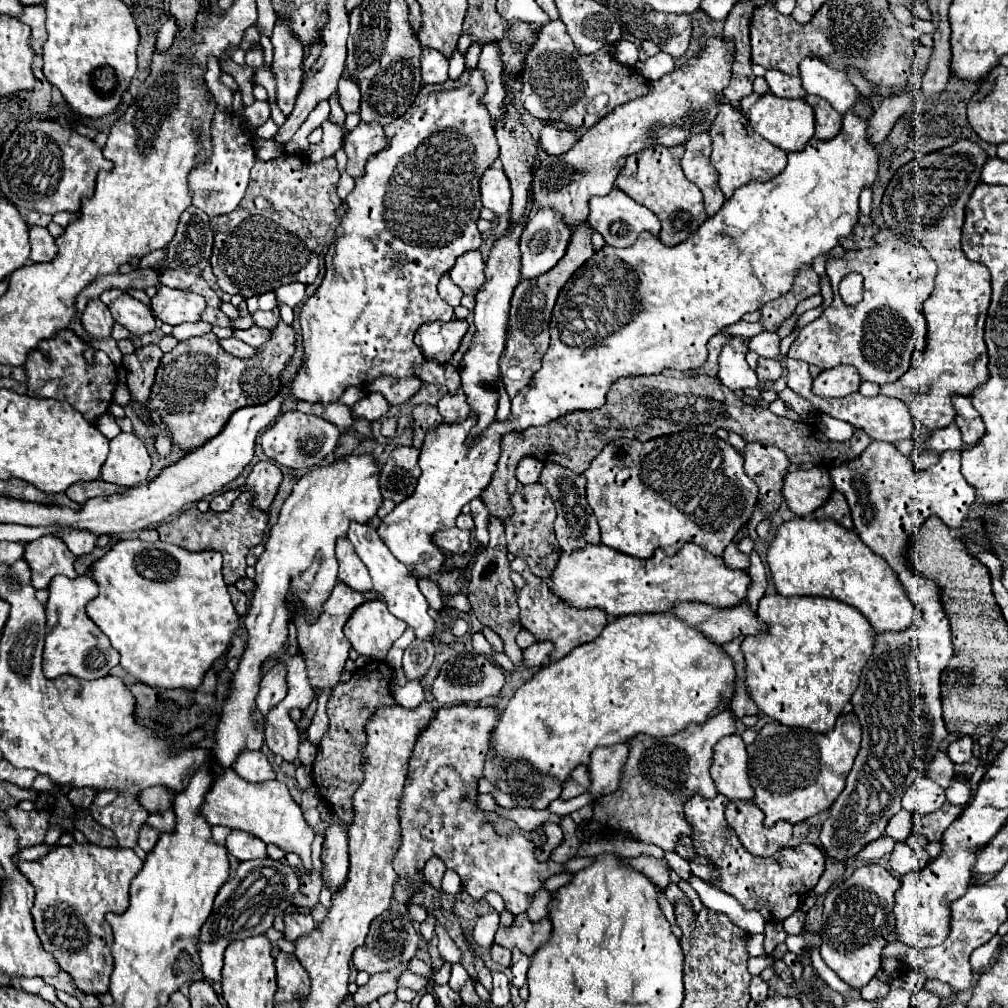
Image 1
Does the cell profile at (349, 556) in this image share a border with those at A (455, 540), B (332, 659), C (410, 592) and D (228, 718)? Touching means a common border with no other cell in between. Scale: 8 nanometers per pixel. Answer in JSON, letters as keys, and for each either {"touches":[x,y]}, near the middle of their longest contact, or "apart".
{"A":"apart","B":{"touches":[352,587]},"C":{"touches":[361,560]},"D":{"touches":[335,555]}}

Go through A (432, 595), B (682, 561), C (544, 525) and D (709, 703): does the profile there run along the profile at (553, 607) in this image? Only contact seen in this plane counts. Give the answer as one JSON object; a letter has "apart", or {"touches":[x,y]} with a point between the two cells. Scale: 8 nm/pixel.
{"A":"apart","B":{"touches":[571,604]},"C":{"touches":[530,569]},"D":{"touches":[578,645]}}

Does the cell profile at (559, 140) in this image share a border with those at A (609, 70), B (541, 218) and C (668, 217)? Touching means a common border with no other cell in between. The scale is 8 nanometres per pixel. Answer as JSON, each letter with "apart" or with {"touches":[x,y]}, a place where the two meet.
{"A":{"touches":[572,129]},"B":"apart","C":"apart"}

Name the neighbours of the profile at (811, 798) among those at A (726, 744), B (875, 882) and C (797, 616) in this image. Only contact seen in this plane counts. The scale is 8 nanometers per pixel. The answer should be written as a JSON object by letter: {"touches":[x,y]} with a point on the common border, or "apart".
{"A":{"touches":[747,773]},"B":"apart","C":{"touches":[808,728]}}

